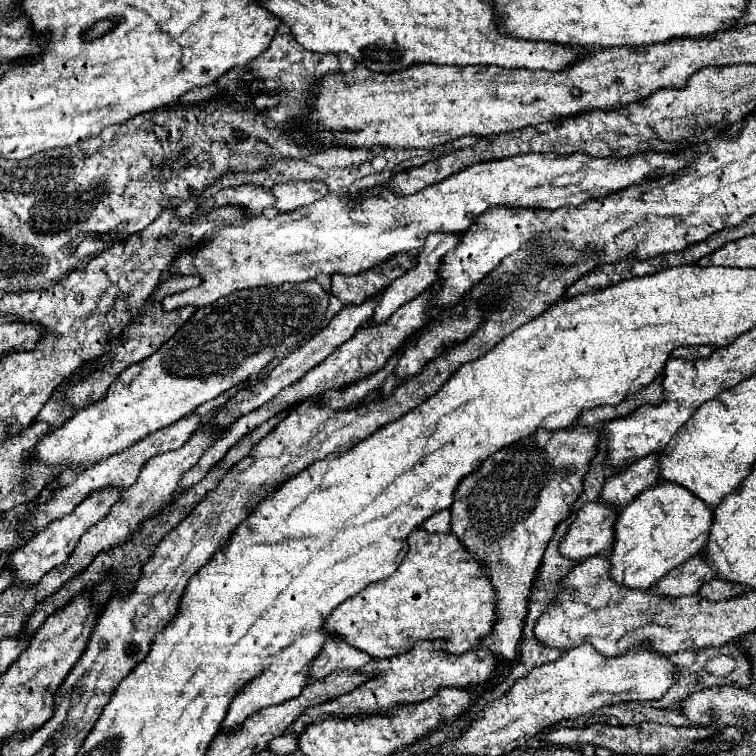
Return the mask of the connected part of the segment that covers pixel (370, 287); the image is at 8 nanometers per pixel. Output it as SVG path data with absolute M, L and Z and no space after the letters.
M400 253L392 261L368 269L368 273L356 273L352 277L332 275L332 295L344 305L362 305L366 299L382 293L394 279L402 277L416 265L414 253Z

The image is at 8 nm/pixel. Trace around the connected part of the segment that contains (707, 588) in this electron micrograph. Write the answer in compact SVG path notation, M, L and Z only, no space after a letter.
M712 579L710 583L704 583L700 587L700 595L710 599L710 601L726 601L726 599L734 599L738 595L742 595L746 589L740 583L730 583L730 581L720 581L720 579Z

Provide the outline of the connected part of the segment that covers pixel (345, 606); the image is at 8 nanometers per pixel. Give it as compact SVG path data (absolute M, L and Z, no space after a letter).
M416 529L408 535L408 551L398 565L398 569L372 585L368 585L364 591L354 595L352 599L344 601L338 609L328 615L328 621L324 621L324 629L328 629L330 635L340 635L348 645L368 653L376 659L388 659L396 653L402 653L406 649L412 649L416 641L420 639L444 639L444 651L448 653L464 653L476 647L476 641L484 635L488 635L494 627L496 613L494 613L494 587L486 577L486 569L470 555L466 553L458 539L452 533L426 533L424 529Z

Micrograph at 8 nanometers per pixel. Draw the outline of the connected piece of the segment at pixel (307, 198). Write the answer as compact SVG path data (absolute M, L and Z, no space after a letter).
M290 181L290 183L274 185L270 193L276 197L274 207L280 213L288 213L322 199L328 193L328 189L324 183L318 181Z

